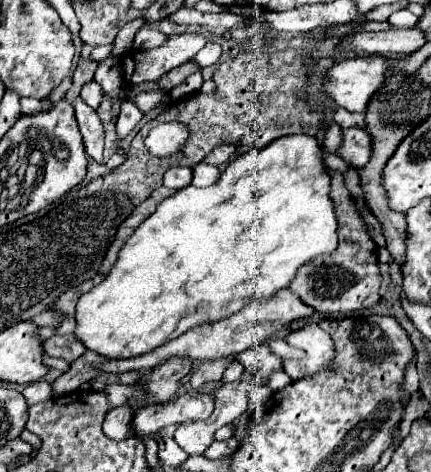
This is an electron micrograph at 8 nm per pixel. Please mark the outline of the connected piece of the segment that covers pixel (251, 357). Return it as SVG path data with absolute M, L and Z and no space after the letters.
M252 345L250 349L238 353L238 363L242 363L246 367L246 371L250 371L256 377L268 379L268 375L276 369L282 369L282 361L280 357L266 345Z

